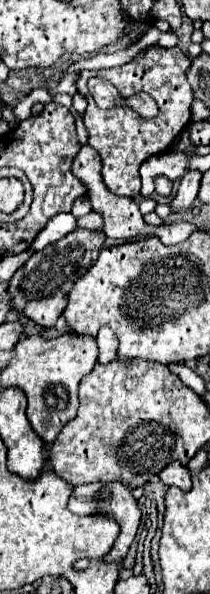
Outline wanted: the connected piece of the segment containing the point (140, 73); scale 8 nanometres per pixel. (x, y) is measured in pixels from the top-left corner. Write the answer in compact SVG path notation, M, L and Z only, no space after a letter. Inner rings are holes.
M149 46L139 50L139 54L123 66L105 68L105 70L83 70L77 76L77 90L87 98L87 110L83 114L85 128L89 132L89 146L93 146L103 160L103 180L111 192L117 196L137 198L141 192L141 178L139 166L151 158L153 154L167 152L175 138L183 132L185 124L191 120L191 102L193 92L185 78L185 70L189 68L191 60L181 48L161 48ZM91 76L99 76L109 80L121 94L137 94L139 90L147 92L159 106L159 116L153 120L143 120L127 106L113 106L109 110L101 110L93 96L87 90L87 80Z

